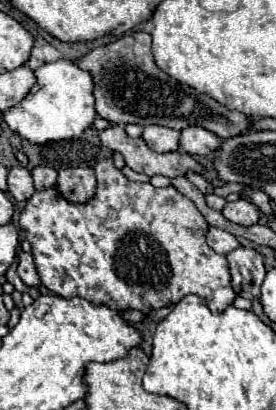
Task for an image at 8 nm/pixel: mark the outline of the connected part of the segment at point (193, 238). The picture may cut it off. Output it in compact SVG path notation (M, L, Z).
M112 158L94 166L98 188L96 196L84 204L72 204L58 194L58 188L34 192L26 202L20 226L26 240L32 244L32 256L42 284L62 298L88 298L92 304L108 304L118 310L134 308L142 312L158 310L166 304L176 304L188 294L206 300L208 308L218 314L236 298L230 284L228 262L222 254L206 244L208 222L198 212L192 200L180 194L174 186L154 188L150 182L132 182L118 170Z

